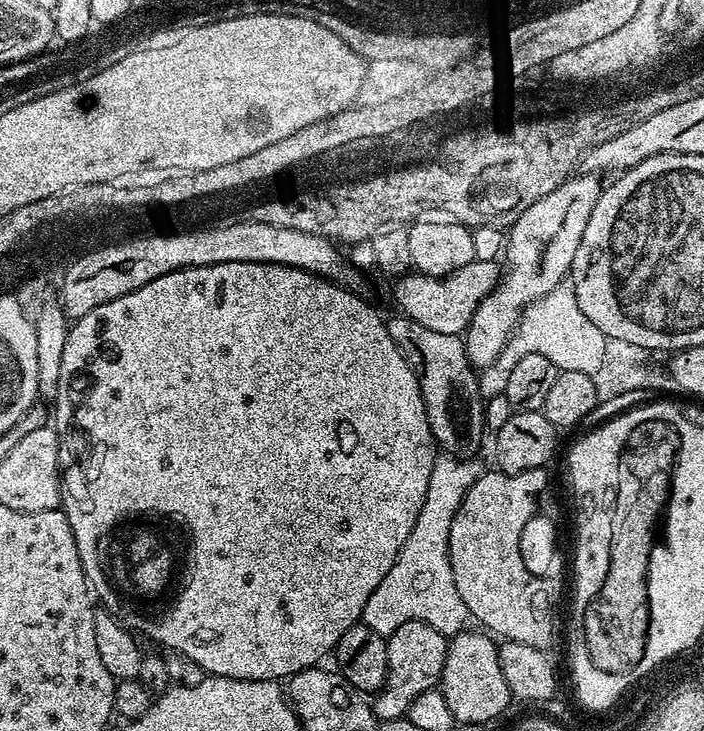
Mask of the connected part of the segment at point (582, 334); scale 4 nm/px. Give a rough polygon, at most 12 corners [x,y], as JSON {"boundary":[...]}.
{"boundary":[[563,282],[525,307],[497,360],[479,373],[505,393],[529,353],[559,371],[594,370],[605,337]]}

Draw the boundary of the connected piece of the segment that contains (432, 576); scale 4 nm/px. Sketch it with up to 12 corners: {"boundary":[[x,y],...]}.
{"boundary":[[437,455],[426,502],[362,622],[417,620],[443,636],[470,617],[450,526],[479,459]]}

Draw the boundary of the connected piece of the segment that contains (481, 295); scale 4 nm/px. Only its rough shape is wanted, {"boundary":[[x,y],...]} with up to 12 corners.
{"boundary":[[496,260],[445,276],[401,275],[401,313],[463,337],[499,284]]}

